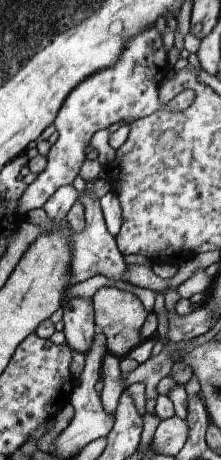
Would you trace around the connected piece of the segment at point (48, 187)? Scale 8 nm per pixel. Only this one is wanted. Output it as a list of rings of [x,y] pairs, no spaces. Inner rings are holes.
[[[154,24],[125,42],[124,50],[114,66],[100,69],[79,82],[62,103],[53,122],[59,137],[46,156],[46,168],[24,189],[17,202],[17,213],[26,216],[28,212],[42,211],[44,203],[58,188],[74,182],[86,160],[84,148],[94,132],[110,128],[114,122],[120,120],[130,124],[160,111],[163,104],[159,99],[159,89],[170,69],[162,37]]]

